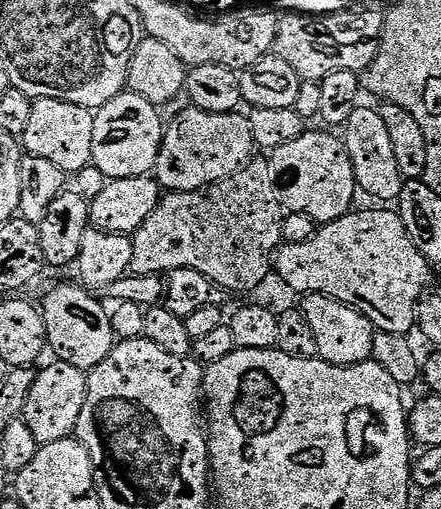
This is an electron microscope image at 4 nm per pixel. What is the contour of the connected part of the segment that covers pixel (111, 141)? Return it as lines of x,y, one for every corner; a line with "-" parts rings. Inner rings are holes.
133,91
116,95
93,114
92,131
93,168
103,173
103,178
140,177
154,168
158,154
162,151
164,120
159,106

